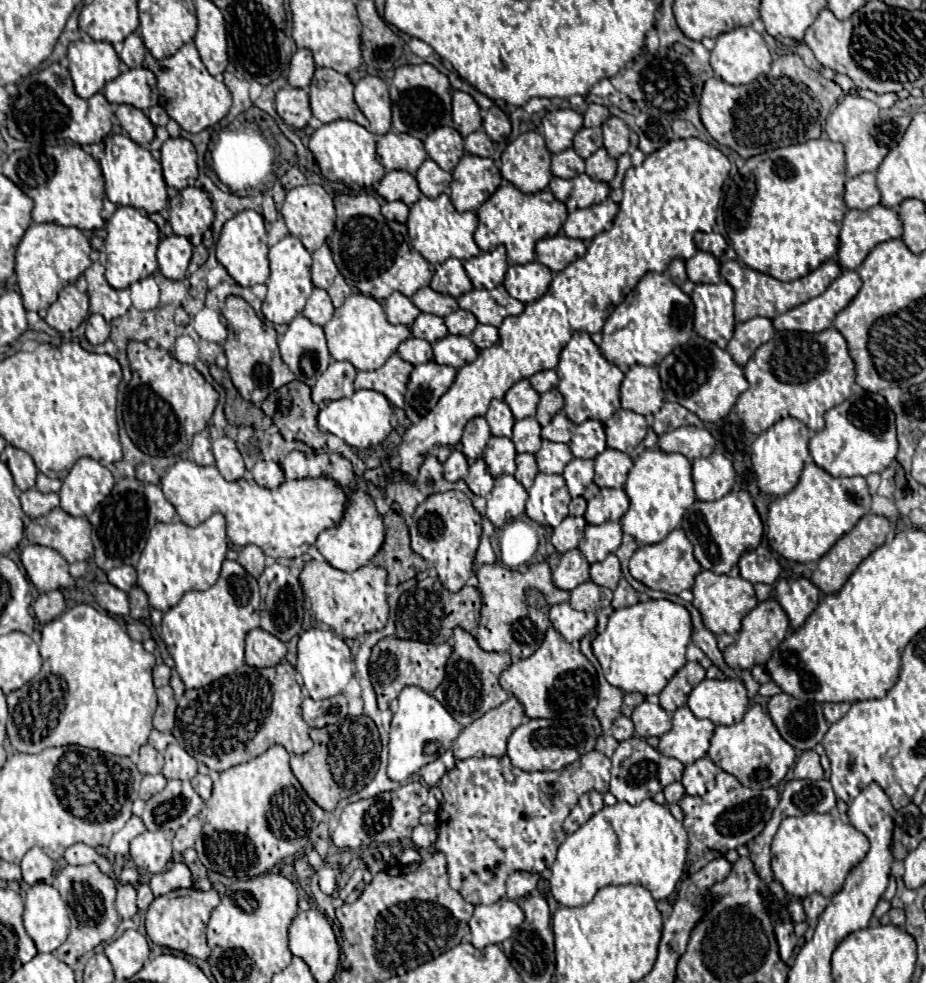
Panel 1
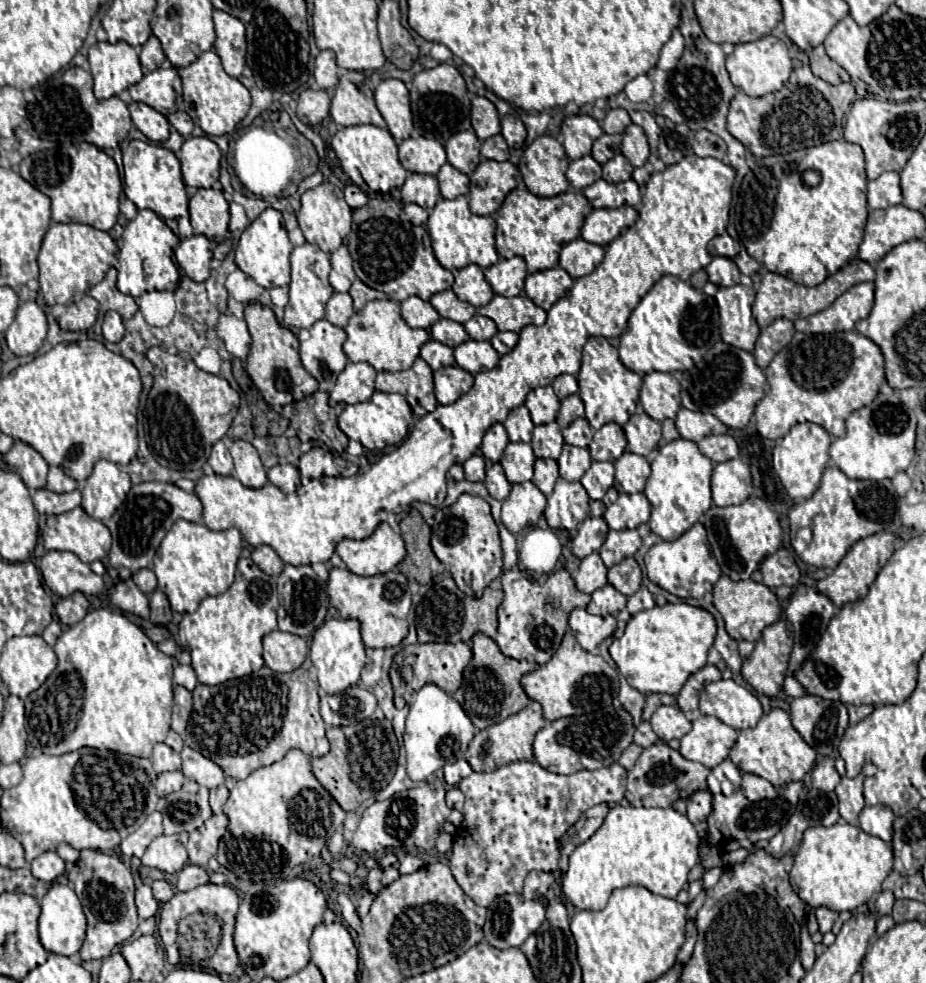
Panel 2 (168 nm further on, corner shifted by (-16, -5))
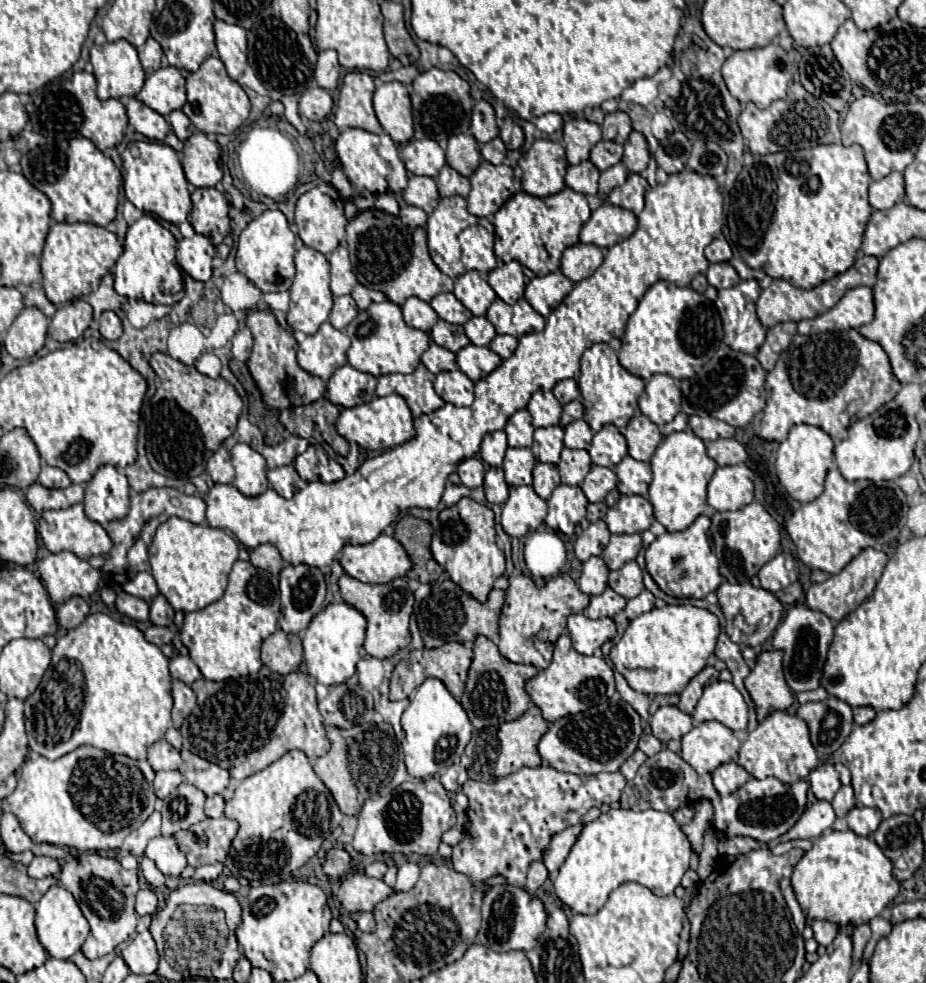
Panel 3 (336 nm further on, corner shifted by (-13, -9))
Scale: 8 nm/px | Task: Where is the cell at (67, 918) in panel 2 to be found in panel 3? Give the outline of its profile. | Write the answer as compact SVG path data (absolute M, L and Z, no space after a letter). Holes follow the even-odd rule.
M53 885L37 903L35 903L35 927L37 927L37 937L39 943L45 947L45 951L55 957L55 959L69 959L73 953L77 953L81 949L81 943L87 939L89 935L89 923L83 917L77 901L73 899L73 895L61 887L61 885Z

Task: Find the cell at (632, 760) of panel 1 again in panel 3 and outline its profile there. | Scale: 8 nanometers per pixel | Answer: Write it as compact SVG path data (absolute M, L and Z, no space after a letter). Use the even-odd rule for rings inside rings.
M661 749L657 755L649 757L641 769L637 771L637 777L625 787L621 797L621 807L625 809L657 809L673 813L681 805L695 803L699 799L713 799L717 795L711 775L699 775L695 769L685 763L677 753L669 749Z

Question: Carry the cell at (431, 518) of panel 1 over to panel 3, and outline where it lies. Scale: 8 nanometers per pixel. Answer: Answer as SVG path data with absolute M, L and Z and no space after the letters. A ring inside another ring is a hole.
M467 497L439 513L439 527L433 533L431 553L435 561L449 573L453 583L481 603L485 603L489 591L493 589L493 581L505 571L503 551L495 545L493 511L487 505Z

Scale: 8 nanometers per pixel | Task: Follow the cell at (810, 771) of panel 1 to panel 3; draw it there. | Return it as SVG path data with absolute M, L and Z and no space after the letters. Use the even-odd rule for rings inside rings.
M821 763L817 769L813 769L809 773L809 785L817 799L831 801L835 797L837 789L841 787L839 773L835 771L833 763Z

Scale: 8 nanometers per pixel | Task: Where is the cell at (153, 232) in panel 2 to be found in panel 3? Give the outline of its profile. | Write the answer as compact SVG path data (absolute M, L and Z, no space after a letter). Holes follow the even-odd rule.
M143 215L133 225L129 225L123 245L123 255L117 259L111 273L114 277L114 289L129 299L145 299L149 303L173 305L181 299L183 293L183 275L175 261L177 241L155 217Z

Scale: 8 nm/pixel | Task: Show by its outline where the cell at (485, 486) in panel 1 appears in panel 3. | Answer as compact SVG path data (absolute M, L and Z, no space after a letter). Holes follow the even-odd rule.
M489 467L485 473L485 495L489 503L503 505L509 497L509 485L505 483L501 467Z

